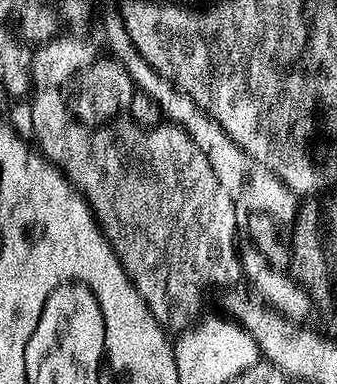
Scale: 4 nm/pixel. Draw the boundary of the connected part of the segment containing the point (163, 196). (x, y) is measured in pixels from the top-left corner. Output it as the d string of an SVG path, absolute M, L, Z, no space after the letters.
M62 90L55 91L40 91L30 100L30 105L33 109L33 129L35 130L34 142L37 144L38 150L50 161L53 166L58 167L60 171L66 175L68 181L75 186L76 191L82 193L83 198L86 199L87 204L91 207L92 213L95 215L95 220L98 221L100 229L103 231L103 236L111 242L111 247L115 251L115 255L121 261L121 265L125 269L125 273L130 277L132 285L137 289L137 293L145 301L145 305L153 313L153 317L159 324L162 325L164 331L168 333L182 333L195 326L196 323L200 322L201 316L204 314L203 302L207 299L207 290L210 287L223 287L222 289L231 289L236 285L235 283L244 282L243 263L240 255L240 243L239 243L239 231L241 235L241 211L240 208L236 207L233 197L229 197L229 193L225 193L224 187L221 185L221 181L217 181L217 173L213 173L213 165L209 165L209 157L205 157L205 153L201 153L201 149L192 141L188 136L187 132L182 127L176 127L174 125L164 125L162 127L155 127L152 131L145 130L144 127L139 127L136 123L130 121L116 121L110 125L104 125L102 127L88 127L86 123L79 122L71 110L67 108L67 97Z

